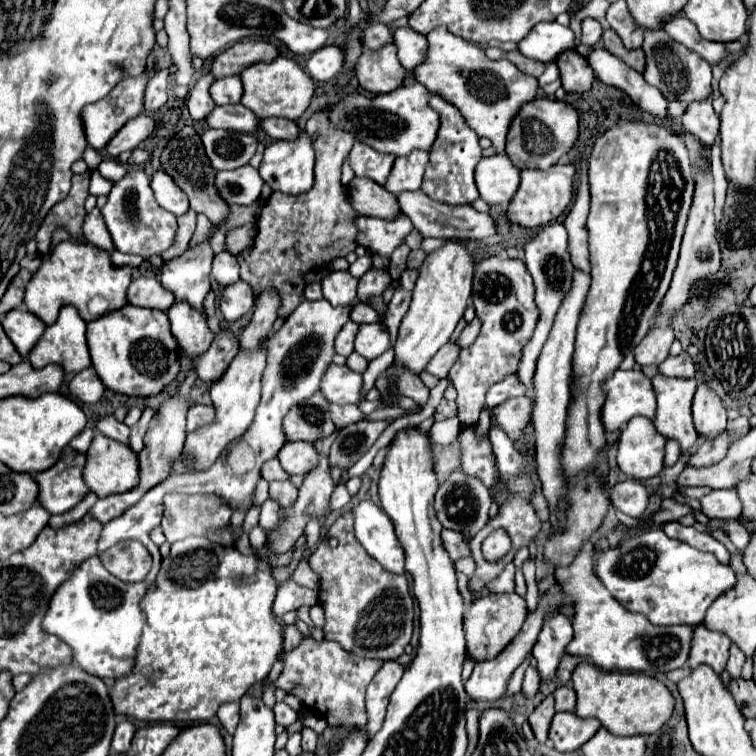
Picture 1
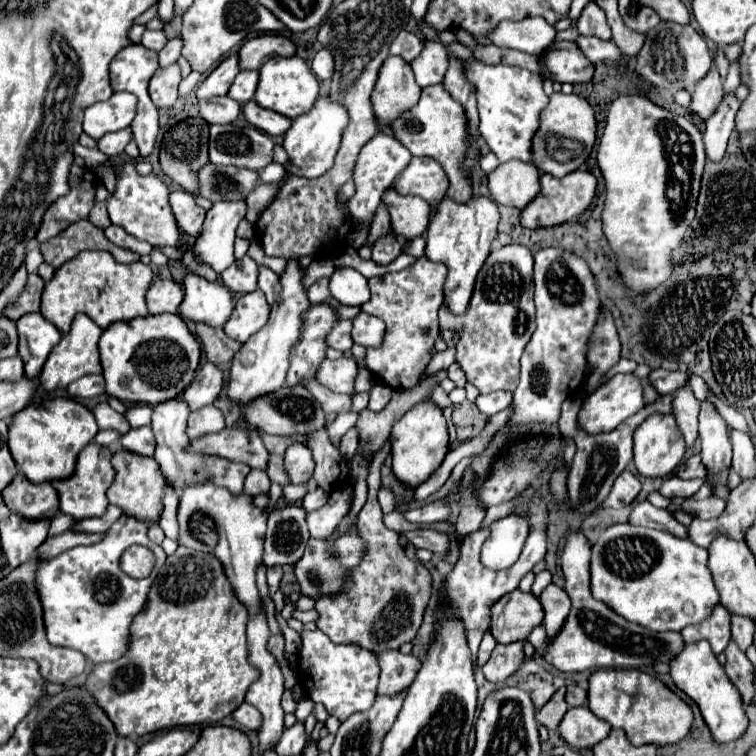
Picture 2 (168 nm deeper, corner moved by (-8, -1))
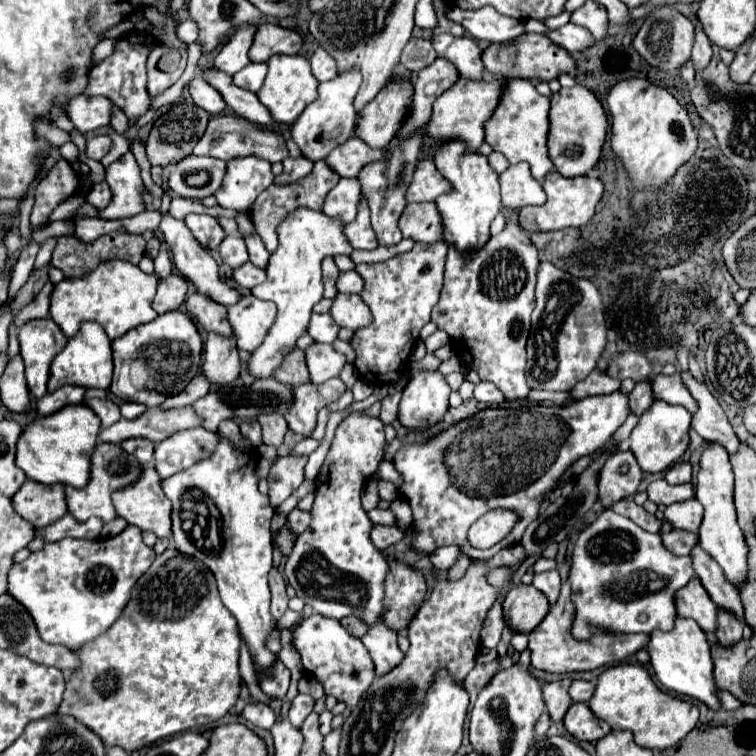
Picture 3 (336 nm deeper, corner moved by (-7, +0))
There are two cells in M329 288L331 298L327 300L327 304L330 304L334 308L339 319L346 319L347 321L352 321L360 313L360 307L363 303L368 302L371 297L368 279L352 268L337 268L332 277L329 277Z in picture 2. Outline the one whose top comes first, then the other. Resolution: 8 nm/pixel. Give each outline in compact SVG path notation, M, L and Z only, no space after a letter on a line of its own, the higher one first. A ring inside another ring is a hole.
M337 268L329 277L329 288L331 298L345 306L361 307L371 297L368 279L352 268Z
M329 298L327 304L330 304L334 308L339 319L346 319L347 321L352 321L352 319L361 311L360 307L341 305L340 302L334 298Z

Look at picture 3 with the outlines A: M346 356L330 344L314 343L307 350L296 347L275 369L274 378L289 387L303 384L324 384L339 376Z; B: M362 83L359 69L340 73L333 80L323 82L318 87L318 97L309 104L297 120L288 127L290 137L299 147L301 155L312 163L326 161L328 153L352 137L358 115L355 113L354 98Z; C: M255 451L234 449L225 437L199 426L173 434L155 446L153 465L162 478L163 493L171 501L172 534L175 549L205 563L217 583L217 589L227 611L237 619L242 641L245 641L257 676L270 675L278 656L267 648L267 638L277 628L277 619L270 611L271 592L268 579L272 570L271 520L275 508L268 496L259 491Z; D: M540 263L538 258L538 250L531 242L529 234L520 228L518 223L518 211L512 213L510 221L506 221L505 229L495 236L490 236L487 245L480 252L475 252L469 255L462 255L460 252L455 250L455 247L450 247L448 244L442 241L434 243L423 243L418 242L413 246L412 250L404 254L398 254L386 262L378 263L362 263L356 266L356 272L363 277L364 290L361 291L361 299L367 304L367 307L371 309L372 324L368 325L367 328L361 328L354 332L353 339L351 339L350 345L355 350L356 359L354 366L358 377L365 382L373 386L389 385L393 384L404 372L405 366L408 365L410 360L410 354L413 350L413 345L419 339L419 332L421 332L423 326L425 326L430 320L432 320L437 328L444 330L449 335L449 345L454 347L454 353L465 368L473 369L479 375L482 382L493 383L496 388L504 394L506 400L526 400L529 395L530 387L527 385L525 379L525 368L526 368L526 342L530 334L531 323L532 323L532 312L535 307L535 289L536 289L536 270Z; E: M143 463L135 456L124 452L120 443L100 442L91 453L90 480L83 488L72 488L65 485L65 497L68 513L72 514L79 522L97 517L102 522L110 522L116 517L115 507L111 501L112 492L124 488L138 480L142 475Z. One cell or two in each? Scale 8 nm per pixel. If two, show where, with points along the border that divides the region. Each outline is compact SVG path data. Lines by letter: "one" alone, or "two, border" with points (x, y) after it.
A: two, border (304, 350), (305, 363), (311, 382)
B: one
C: two, border (221, 437), (216, 448), (209, 456), (162, 479)
D: two, border (449, 246), (443, 264), (443, 285), (440, 289), (438, 300), (430, 311), (431, 319)
E: one

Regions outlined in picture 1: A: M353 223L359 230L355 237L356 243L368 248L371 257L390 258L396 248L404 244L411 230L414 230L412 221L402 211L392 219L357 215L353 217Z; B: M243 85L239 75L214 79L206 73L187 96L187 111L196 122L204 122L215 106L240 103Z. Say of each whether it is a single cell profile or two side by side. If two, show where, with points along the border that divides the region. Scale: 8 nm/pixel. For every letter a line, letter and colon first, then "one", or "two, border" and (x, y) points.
A: one
B: two, border (215, 79), (209, 86), (208, 92), (216, 104)

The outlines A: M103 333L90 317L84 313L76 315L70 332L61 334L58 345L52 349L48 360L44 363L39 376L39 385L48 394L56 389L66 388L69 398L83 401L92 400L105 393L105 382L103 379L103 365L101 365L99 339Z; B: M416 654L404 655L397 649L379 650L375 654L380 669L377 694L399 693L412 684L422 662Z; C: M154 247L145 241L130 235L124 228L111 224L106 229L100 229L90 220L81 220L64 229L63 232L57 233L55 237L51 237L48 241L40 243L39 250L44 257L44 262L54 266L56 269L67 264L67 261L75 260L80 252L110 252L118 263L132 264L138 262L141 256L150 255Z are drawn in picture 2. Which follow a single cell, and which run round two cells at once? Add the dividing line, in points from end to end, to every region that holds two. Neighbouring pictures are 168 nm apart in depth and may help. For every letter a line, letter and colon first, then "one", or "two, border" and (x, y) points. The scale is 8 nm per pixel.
A: two, border (101, 374), (81, 376), (65, 387)
B: one
C: two, border (103, 230), (105, 236), (112, 242), (124, 248), (129, 248), (140, 256)

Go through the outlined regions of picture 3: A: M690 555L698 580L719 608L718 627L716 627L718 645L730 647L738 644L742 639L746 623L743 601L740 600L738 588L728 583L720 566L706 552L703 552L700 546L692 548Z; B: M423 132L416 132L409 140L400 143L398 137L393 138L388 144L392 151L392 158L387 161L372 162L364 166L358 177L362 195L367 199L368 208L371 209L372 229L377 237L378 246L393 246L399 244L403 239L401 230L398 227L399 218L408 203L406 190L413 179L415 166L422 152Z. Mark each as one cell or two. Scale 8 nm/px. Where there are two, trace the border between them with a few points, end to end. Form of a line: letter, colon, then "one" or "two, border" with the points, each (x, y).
A: two, border (719, 608), (729, 611), (744, 623)
B: one

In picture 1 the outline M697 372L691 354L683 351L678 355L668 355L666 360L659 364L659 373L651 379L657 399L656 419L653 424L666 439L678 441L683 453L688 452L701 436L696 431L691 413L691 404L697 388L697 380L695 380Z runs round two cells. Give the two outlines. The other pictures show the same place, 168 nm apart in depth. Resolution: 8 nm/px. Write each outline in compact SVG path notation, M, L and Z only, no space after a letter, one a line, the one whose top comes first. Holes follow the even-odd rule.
M686 351L678 355L668 355L666 360L659 364L659 373L673 378L695 378L697 372L695 361Z
M658 373L651 379L657 399L656 419L653 424L656 430L666 439L673 439L680 443L683 453L688 452L694 442L701 436L693 424L691 404L697 388L695 378L673 378Z

